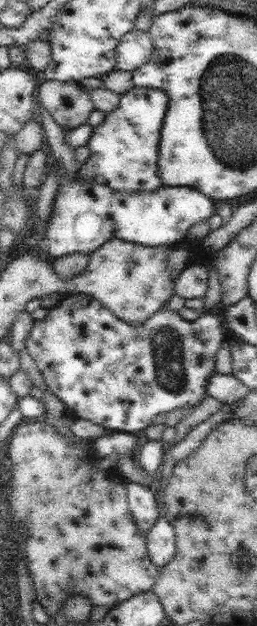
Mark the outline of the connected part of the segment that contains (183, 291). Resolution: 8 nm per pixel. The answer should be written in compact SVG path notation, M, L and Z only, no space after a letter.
M201 262L188 264L174 281L175 295L187 300L204 298L208 290L208 267Z

